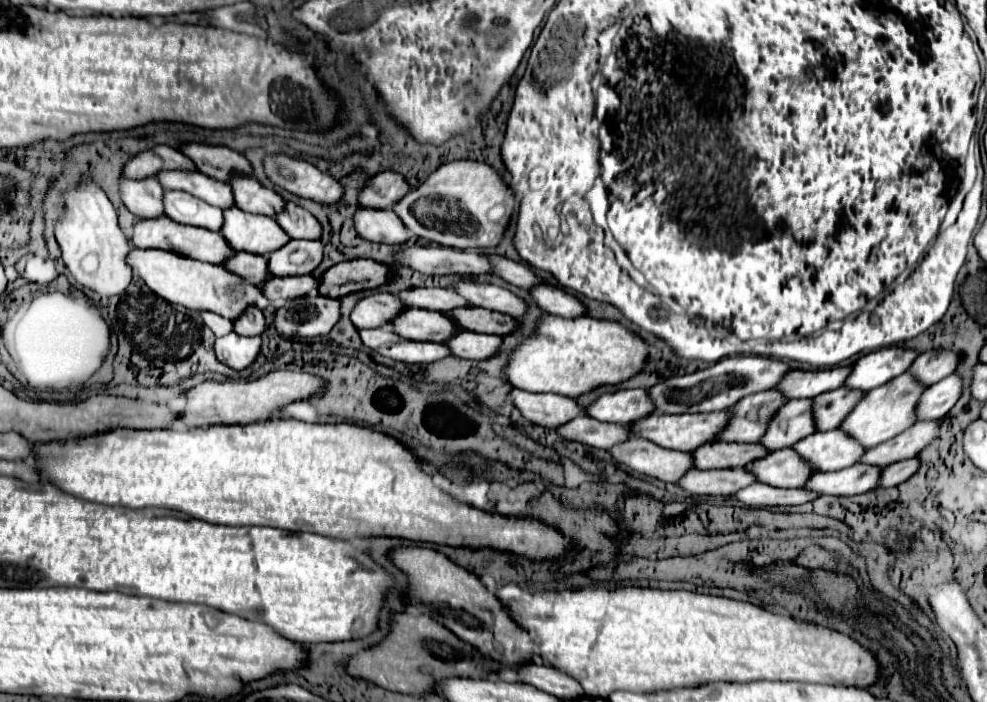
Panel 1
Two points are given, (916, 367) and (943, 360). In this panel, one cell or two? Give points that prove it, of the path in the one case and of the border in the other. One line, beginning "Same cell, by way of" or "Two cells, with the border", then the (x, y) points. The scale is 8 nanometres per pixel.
Same cell, by way of (922, 370)

